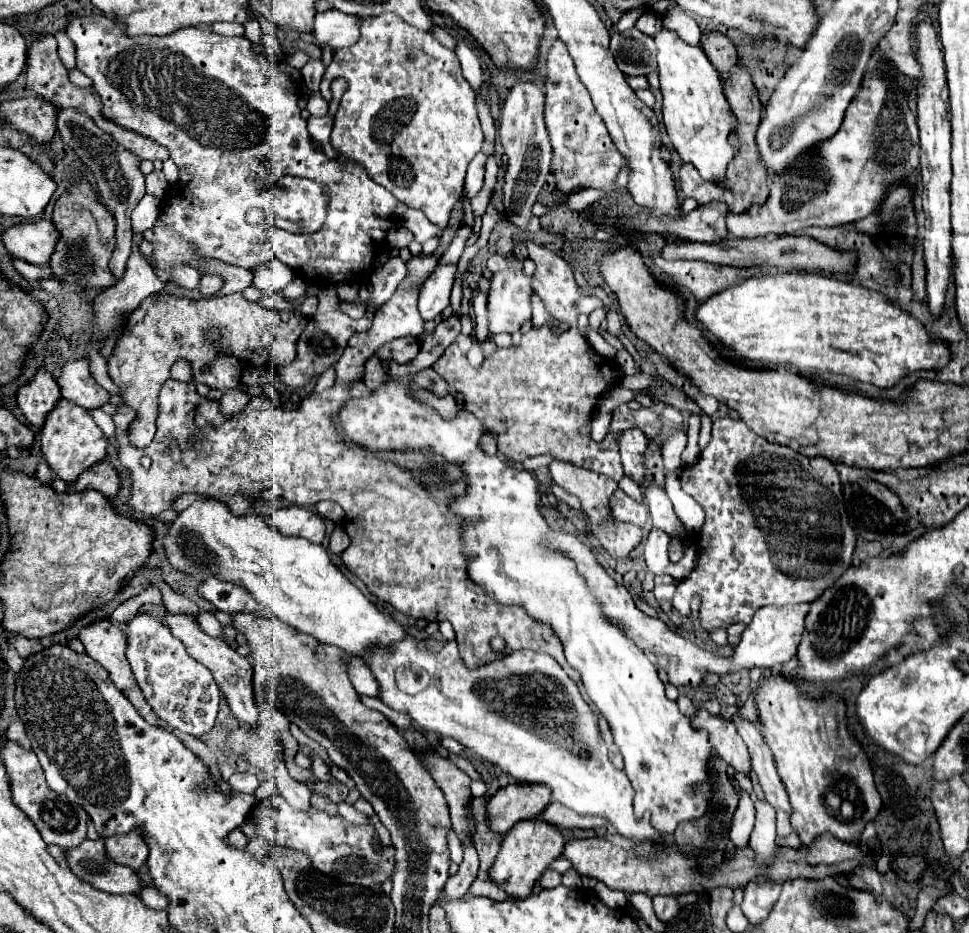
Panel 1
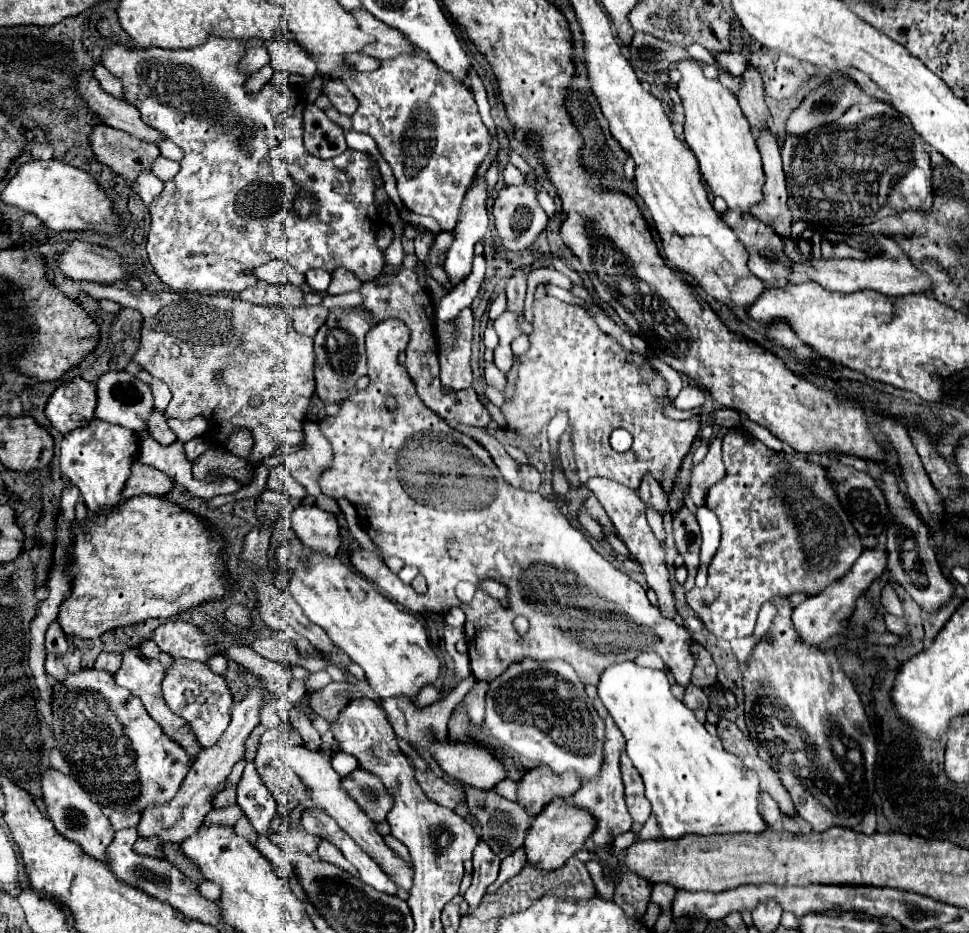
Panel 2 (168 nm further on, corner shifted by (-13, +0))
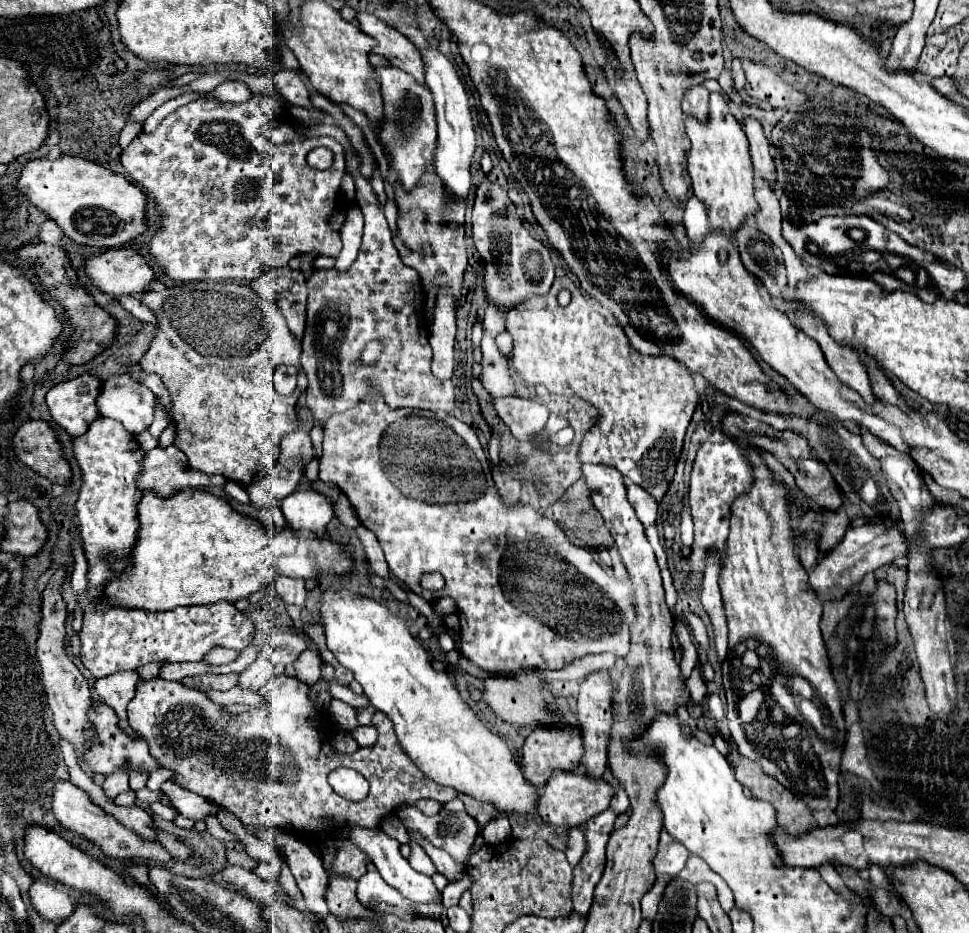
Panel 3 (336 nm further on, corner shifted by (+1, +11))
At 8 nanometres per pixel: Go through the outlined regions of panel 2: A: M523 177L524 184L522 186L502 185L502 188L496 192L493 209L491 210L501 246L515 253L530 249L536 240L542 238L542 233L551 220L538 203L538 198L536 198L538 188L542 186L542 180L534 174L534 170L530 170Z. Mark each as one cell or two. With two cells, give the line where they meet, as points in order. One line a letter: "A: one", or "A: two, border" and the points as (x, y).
A: one

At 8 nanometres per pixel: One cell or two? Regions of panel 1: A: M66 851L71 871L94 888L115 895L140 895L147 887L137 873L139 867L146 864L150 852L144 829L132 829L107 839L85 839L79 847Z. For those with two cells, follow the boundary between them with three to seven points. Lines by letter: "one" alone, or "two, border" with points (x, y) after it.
A: two, border (105, 839), (104, 844), (107, 854), (113, 860), (128, 864), (136, 871)

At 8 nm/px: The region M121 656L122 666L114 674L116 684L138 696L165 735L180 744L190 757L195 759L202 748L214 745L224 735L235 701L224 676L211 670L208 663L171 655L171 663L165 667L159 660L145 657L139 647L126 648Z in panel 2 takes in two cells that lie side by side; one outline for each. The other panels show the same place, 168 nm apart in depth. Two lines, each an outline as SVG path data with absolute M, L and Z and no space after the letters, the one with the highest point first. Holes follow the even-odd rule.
M139 647L126 648L121 653L121 656L122 666L114 674L116 684L121 688L126 688L132 695L138 696L142 700L142 704L146 708L148 715L152 716L152 719L156 720L157 724L160 724L165 735L174 740L174 742L177 742L177 744L180 744L187 751L187 754L195 759L196 755L202 749L201 745L198 743L193 732L191 732L191 729L189 729L188 724L183 719L180 719L180 716L172 713L165 700L163 700L161 683L164 678L165 666L159 660L145 657Z
M171 655L171 663L165 667L161 692L168 708L188 724L202 748L214 745L231 721L231 709L235 704L232 692L222 674L211 670L208 663L200 660L181 659Z

